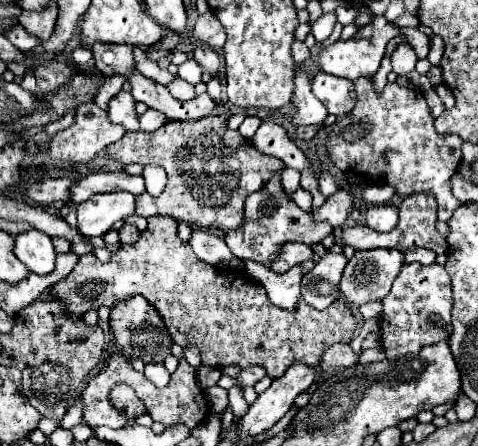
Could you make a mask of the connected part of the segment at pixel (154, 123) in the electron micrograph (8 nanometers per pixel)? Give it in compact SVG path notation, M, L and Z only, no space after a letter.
M149 108L139 116L140 129L145 132L154 132L163 125L163 114Z

